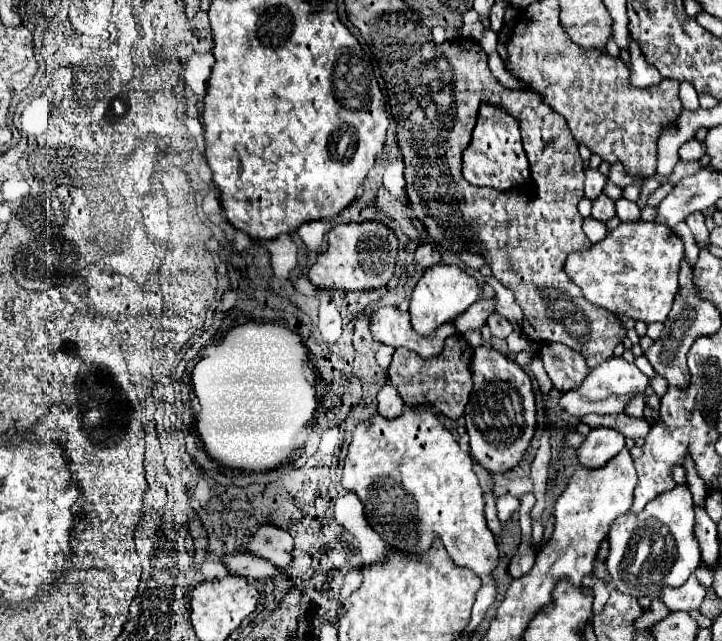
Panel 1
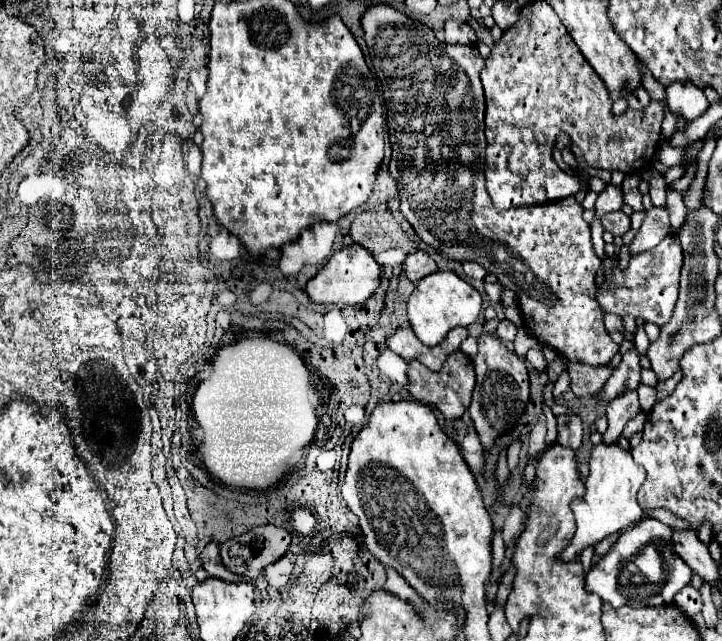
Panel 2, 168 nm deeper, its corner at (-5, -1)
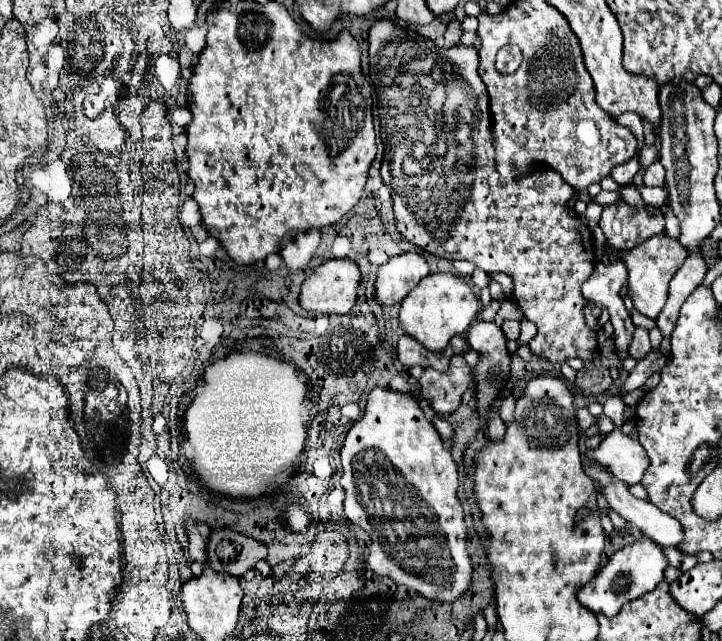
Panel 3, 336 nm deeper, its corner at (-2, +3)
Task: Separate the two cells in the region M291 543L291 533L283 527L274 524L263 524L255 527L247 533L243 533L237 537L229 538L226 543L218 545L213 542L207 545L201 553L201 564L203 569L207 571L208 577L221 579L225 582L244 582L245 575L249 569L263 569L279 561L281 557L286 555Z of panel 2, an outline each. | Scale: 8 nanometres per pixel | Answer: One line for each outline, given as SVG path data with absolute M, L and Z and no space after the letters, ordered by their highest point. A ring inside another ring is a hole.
M263 524L220 544L220 556L229 571L244 574L249 569L263 569L279 561L290 543L291 533L287 529Z
M215 542L207 545L201 553L201 564L203 569L207 571L208 577L214 577L221 579L225 582L244 582L245 575L232 573L223 565L223 561L220 556L219 545Z

